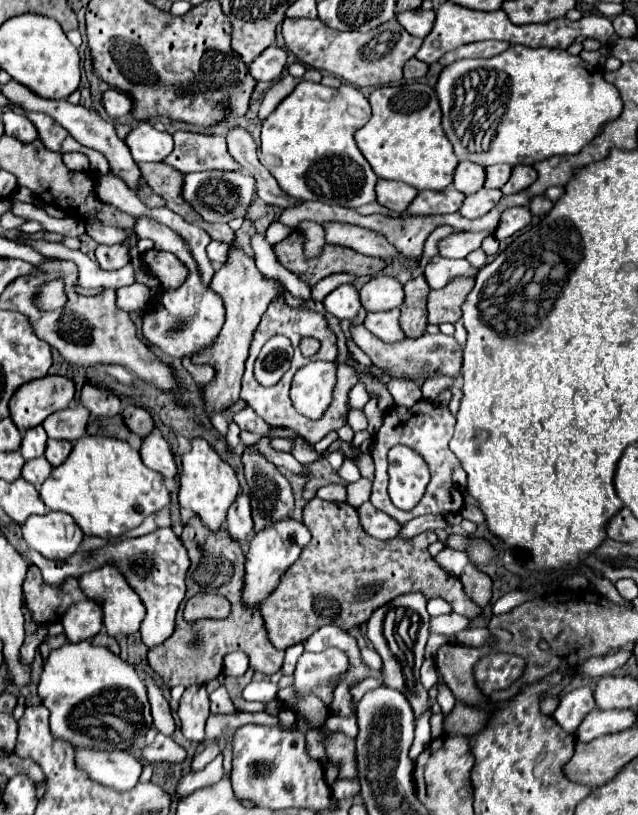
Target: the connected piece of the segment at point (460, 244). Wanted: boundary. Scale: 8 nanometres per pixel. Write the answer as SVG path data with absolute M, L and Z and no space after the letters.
M453 232L439 242L439 254L445 258L465 258L477 250L491 232Z

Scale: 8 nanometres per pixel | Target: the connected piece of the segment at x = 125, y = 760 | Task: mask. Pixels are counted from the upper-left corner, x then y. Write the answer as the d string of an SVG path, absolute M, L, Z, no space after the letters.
M75 748L75 766L91 780L115 790L131 790L143 770L143 762L127 752L99 752L97 748Z

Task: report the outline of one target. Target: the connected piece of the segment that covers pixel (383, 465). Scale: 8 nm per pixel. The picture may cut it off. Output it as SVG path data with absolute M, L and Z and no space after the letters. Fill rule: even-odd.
M417 402L413 408L391 408L385 414L385 422L381 426L381 430L375 436L375 450L373 450L373 460L375 460L375 480L373 480L373 494L371 494L371 504L385 512L387 516L399 520L399 524L405 524L417 516L423 514L447 514L447 512L459 512L463 506L463 500L457 500L451 494L453 488L453 480L451 480L451 472L459 466L457 456L449 450L449 440L453 436L453 426L455 426L455 418L451 416L449 408L439 408L431 402ZM393 418L397 420L397 426L393 428ZM397 444L405 444L411 446L415 450L421 450L421 456L425 458L425 462L429 464L431 470L431 484L427 486L425 496L421 498L421 502L411 510L411 512L401 512L399 508L393 506L387 488L383 486L383 472L387 472L387 452L389 448L397 446Z

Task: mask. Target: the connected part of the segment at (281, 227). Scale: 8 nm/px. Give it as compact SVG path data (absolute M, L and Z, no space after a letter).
M273 222L269 228L267 228L267 242L271 244L271 246L275 246L275 244L279 244L281 240L285 240L285 236L289 236L291 234L291 228L289 226L285 226L285 224L281 224L281 222Z

